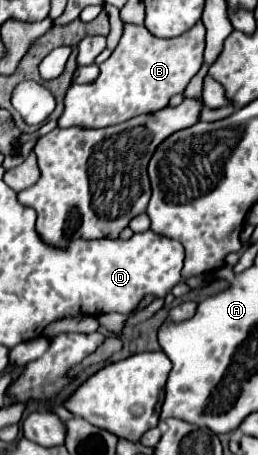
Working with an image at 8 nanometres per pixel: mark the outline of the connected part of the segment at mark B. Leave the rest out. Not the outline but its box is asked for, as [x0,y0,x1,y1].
[57,23,205,129]

